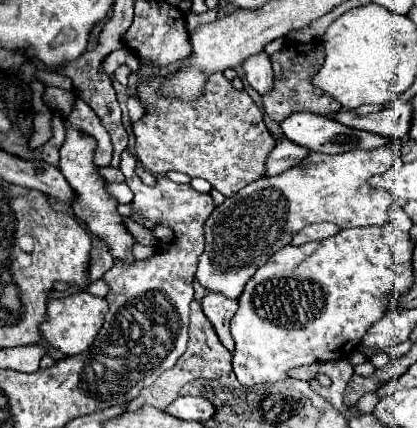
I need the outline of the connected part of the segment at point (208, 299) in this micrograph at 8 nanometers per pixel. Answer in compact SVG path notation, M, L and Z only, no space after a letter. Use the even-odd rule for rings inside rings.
M208 292L202 298L200 304L202 304L202 310L204 310L206 318L212 322L212 326L214 326L220 342L224 344L224 348L228 348L230 352L234 352L234 340L230 336L230 320L232 320L232 316L238 310L236 300L228 300L222 294Z

